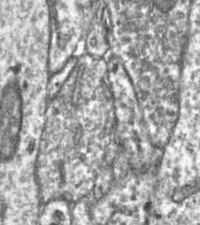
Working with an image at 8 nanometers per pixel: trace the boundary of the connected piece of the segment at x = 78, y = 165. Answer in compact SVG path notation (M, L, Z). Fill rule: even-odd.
M82 50L76 56L77 64L57 95L49 100L46 109L35 169L42 204L52 199L75 203L91 196L96 176L105 164L105 150L116 125L107 57L95 57Z

